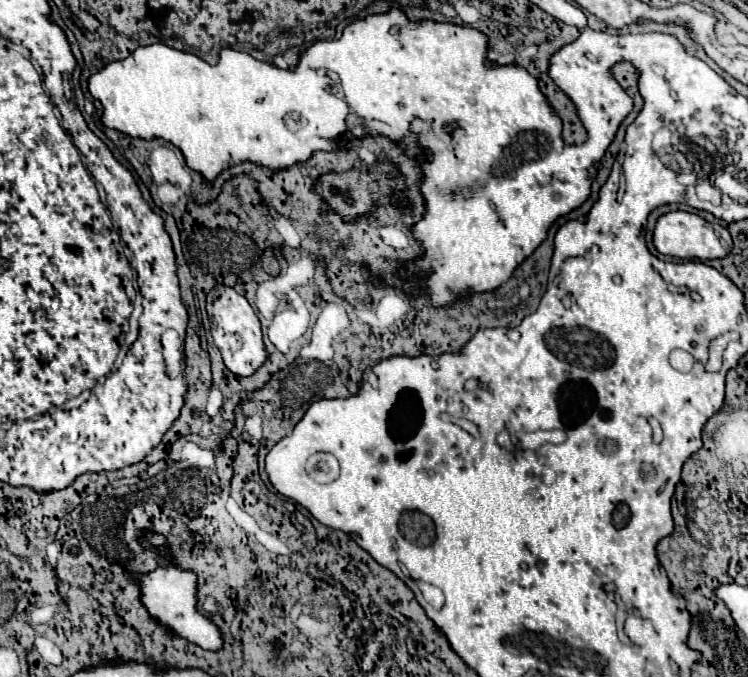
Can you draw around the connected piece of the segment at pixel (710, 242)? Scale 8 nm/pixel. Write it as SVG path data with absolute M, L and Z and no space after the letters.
M668 212L658 218L654 228L654 246L660 254L682 260L712 260L724 258L732 250L732 238L726 228L718 224L718 234L710 222L692 212Z

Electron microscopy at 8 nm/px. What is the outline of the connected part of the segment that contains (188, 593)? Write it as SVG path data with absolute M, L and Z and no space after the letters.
M170 558L158 564L158 568L150 574L138 574L136 576L140 588L142 588L142 604L148 608L148 612L160 620L160 624L168 626L176 636L182 636L206 650L218 650L222 648L222 636L220 630L212 624L212 620L198 612L196 608L196 574L194 572L182 572L178 566L172 564Z

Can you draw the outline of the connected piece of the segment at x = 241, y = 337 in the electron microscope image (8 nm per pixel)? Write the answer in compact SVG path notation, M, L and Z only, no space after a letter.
M218 284L208 292L206 298L206 312L210 318L210 332L214 338L216 348L222 354L222 360L226 364L226 368L236 374L236 376L252 376L268 358L264 340L262 340L262 328L260 328L260 320L256 316L256 312L252 310L252 306L248 304L248 300L238 294L234 288Z

